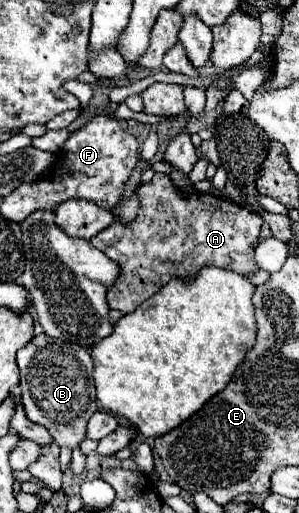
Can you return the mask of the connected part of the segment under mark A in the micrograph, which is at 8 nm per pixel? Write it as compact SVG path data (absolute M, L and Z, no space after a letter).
M155 173L151 183L137 187L135 195L139 199L137 217L129 223L115 219L113 225L91 239L93 247L121 267L117 281L107 291L111 309L131 313L169 279L191 277L205 265L215 265L241 275L257 271L253 249L257 245L259 229L265 223L261 215L251 213L233 201L225 201L223 205L221 199L205 193L191 193L185 197L167 173Z

